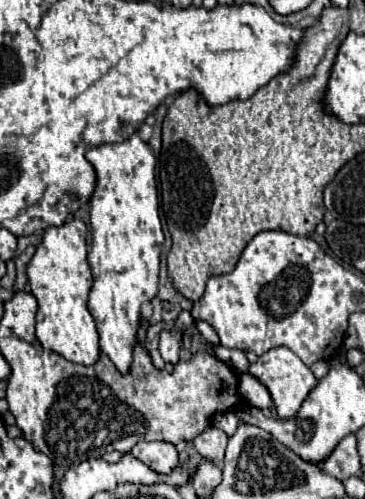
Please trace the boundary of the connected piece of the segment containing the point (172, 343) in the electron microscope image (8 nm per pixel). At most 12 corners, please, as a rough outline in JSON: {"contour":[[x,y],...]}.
{"contour":[[190,311],[159,335],[165,363],[177,363],[183,349],[183,331],[193,325]]}

